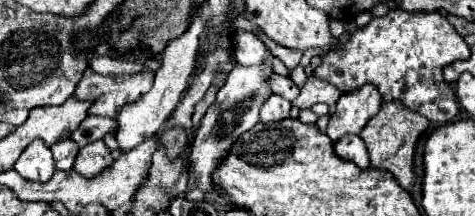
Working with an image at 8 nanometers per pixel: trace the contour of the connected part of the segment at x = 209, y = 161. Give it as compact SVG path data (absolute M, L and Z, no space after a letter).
M264 60L254 66L242 66L242 64L234 66L228 80L218 90L216 102L206 110L206 114L200 122L200 128L196 132L194 144L190 148L190 166L194 168L198 188L190 190L186 194L186 200L204 200L206 192L218 192L216 186L212 184L212 170L226 156L228 148L260 120L260 108L262 108L264 100L272 94L272 88L268 84L272 74L274 74L274 70L272 70L270 60Z

